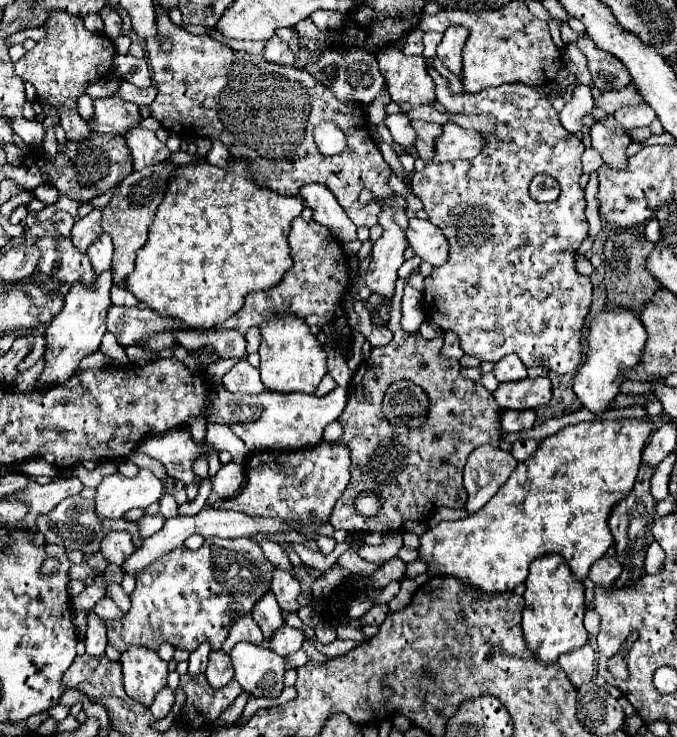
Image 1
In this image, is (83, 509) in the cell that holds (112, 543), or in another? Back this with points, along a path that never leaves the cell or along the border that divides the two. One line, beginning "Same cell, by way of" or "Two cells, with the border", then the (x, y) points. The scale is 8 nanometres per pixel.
Two cells, with the border (100, 551), (103, 538), (112, 531), (129, 532), (137, 548)

